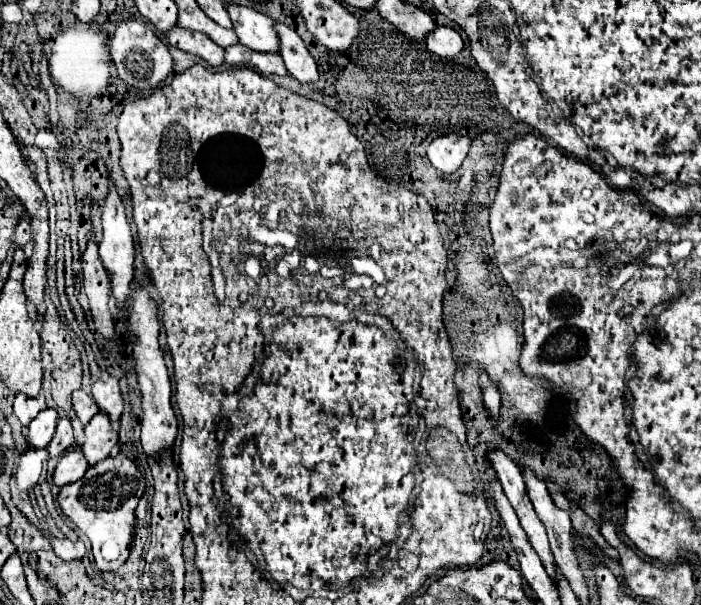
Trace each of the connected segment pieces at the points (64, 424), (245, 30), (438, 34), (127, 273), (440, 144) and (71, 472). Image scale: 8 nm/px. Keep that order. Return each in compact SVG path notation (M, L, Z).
M60 419L58 421L58 427L56 427L56 433L50 441L50 445L46 447L48 451L48 457L60 457L62 453L68 451L68 447L74 443L74 435L72 435L72 425L70 425L70 419Z
M228 3L226 11L234 23L234 31L242 45L264 53L278 51L278 35L272 27L274 19L254 11L252 7L236 5L236 3Z
M438 25L434 31L430 31L430 35L426 35L426 47L440 57L454 57L462 51L464 41L456 29Z
M110 181L108 183L108 195L104 201L104 209L102 209L102 229L104 229L104 239L100 243L100 259L104 263L104 267L110 271L112 275L112 297L114 303L118 307L122 307L122 303L126 301L128 293L130 293L130 283L134 279L134 243L132 243L132 233L130 233L130 225L126 221L124 215L124 203L116 191L116 185Z
M450 133L436 137L428 145L428 159L440 173L454 173L468 155L468 149L470 149L468 137L458 137Z
M78 449L68 451L66 455L60 457L60 463L56 465L52 481L58 487L64 487L68 483L76 483L76 481L80 481L84 477L86 469L88 469L88 463L86 463L84 455Z

